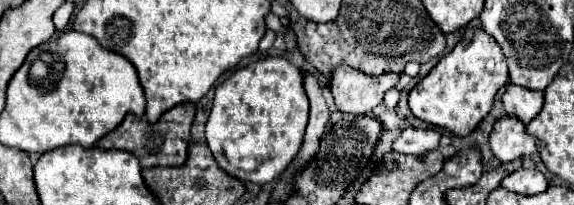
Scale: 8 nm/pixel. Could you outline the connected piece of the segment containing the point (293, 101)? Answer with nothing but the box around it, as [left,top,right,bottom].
[205,56,309,184]

